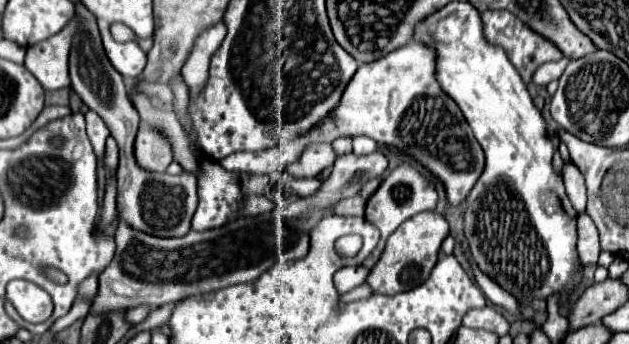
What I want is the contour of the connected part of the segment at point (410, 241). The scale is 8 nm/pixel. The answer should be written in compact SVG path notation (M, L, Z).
M420 212L418 216L412 216L390 236L386 242L386 248L378 260L378 264L370 270L366 282L370 284L374 294L398 294L412 290L420 286L432 272L436 260L438 260L438 250L442 240L448 236L448 222L444 216L436 212Z

